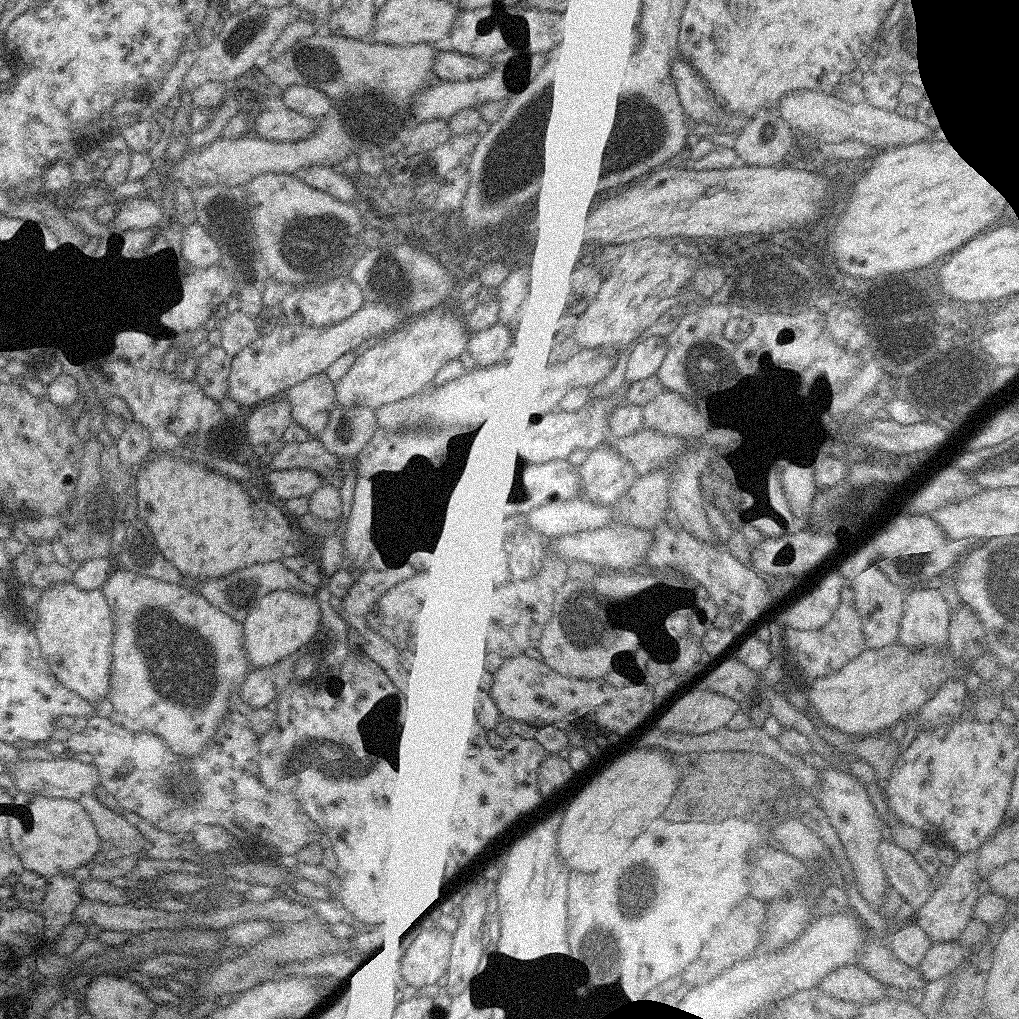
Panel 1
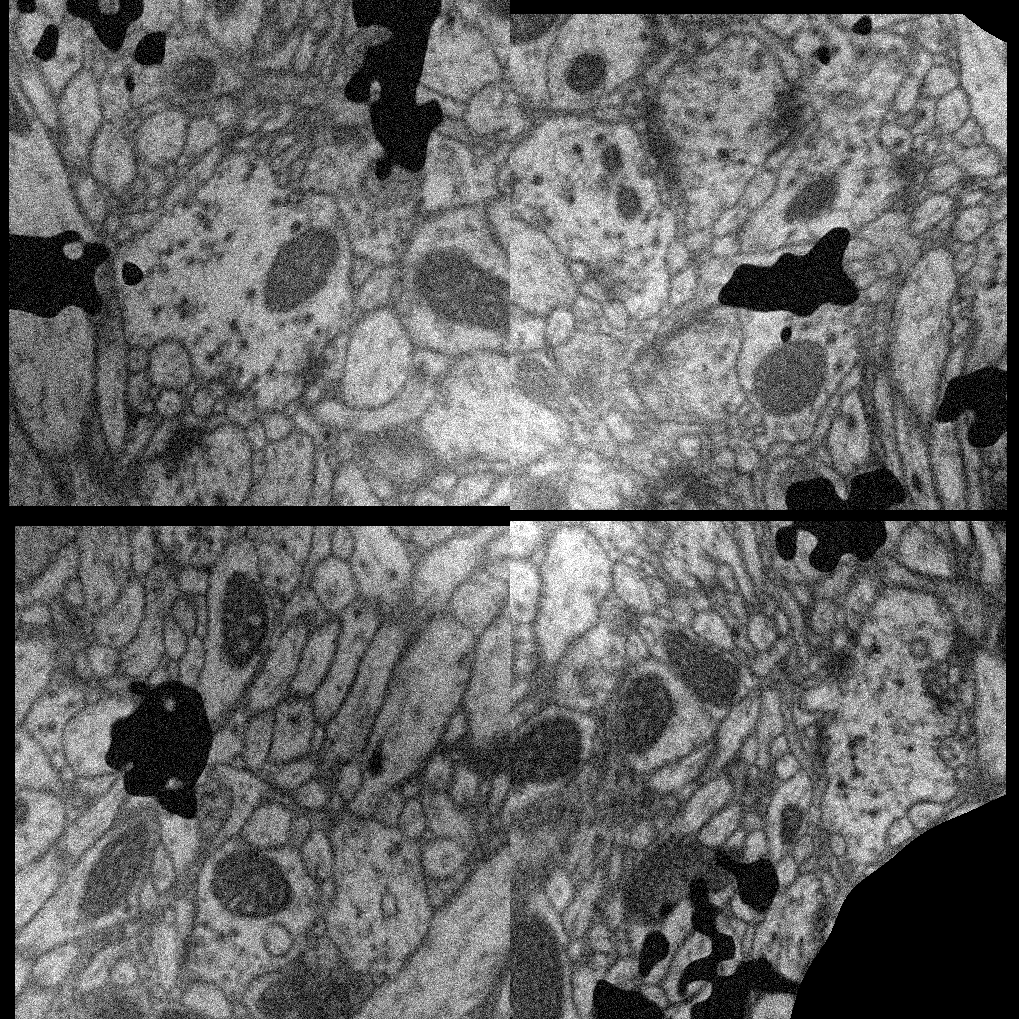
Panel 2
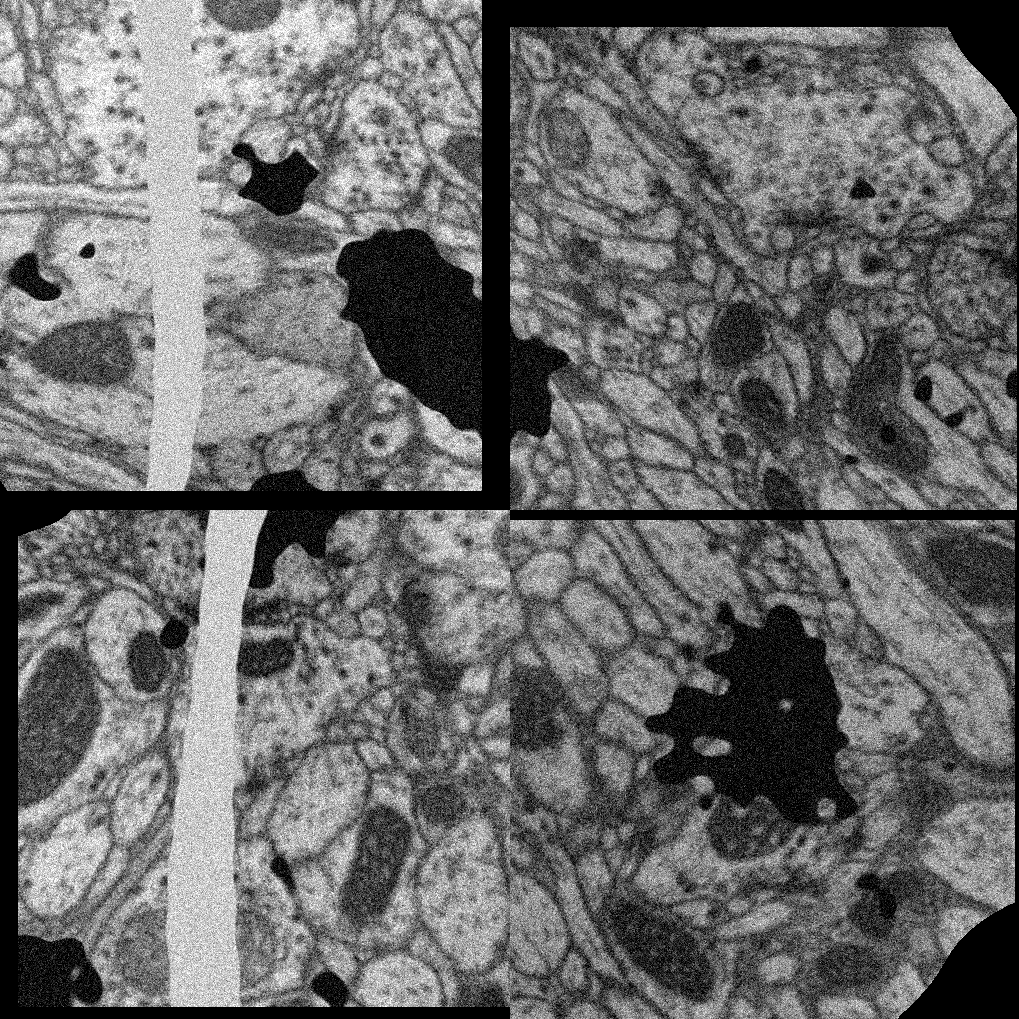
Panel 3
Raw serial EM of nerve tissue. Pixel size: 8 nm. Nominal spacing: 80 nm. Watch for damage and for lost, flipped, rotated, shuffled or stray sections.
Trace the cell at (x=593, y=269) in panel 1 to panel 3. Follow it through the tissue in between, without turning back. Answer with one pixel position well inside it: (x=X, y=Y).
(x=840, y=616)

